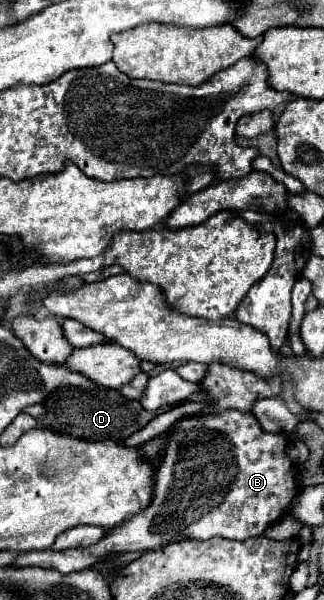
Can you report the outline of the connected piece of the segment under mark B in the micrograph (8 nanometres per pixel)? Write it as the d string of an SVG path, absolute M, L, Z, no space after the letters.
M226 410L222 414L212 416L190 416L178 420L170 428L170 440L164 450L164 462L160 464L156 486L152 492L150 506L124 520L122 524L106 530L106 536L84 550L70 548L70 550L40 550L28 552L18 556L18 566L38 566L38 568L54 568L60 572L76 572L92 568L102 558L122 554L122 552L146 552L166 546L170 542L194 538L194 540L208 540L212 536L228 538L228 540L248 540L252 536L262 536L262 532L276 520L280 520L288 510L292 500L298 494L298 472L296 464L290 462L286 456L286 436L284 434L270 434L262 430L258 420L252 414Z

